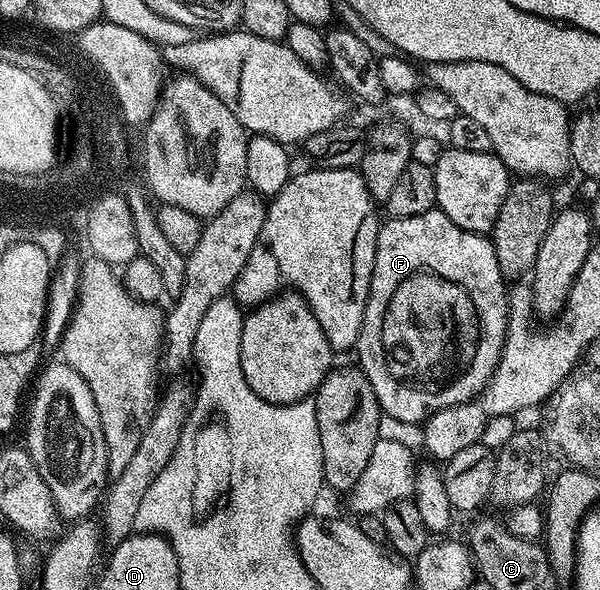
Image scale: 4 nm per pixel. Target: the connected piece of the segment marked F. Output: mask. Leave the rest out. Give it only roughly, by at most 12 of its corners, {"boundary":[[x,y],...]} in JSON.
{"boundary":[[389,218],[356,363],[417,424],[490,387],[509,326],[492,239]]}

